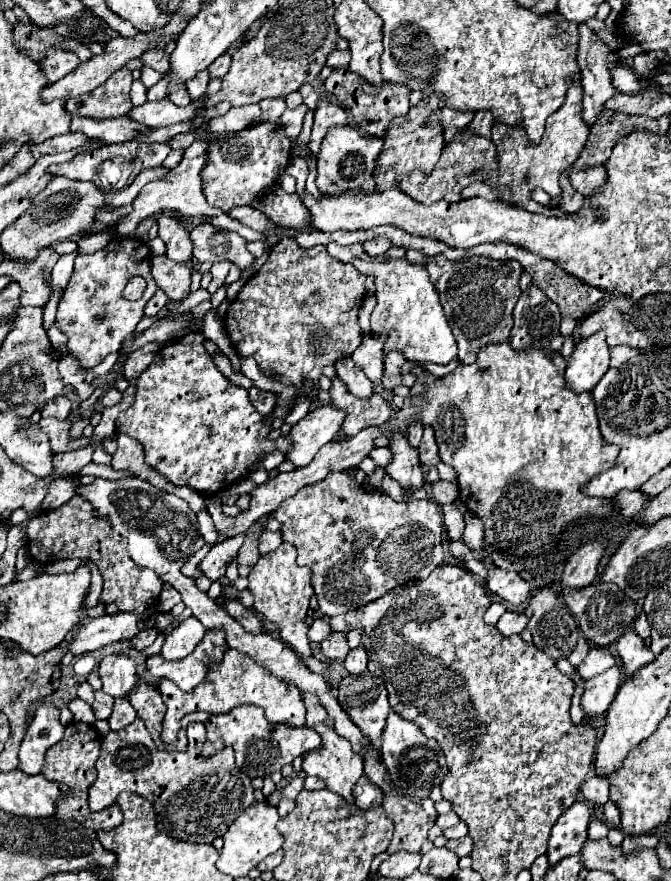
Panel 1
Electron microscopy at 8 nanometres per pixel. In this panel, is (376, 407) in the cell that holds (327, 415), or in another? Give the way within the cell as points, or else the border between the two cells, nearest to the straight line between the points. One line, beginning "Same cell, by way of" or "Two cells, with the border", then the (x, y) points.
Two cells, with the border (331, 404), (336, 409), (342, 410), (345, 413), (345, 419), (341, 424), (340, 433)

